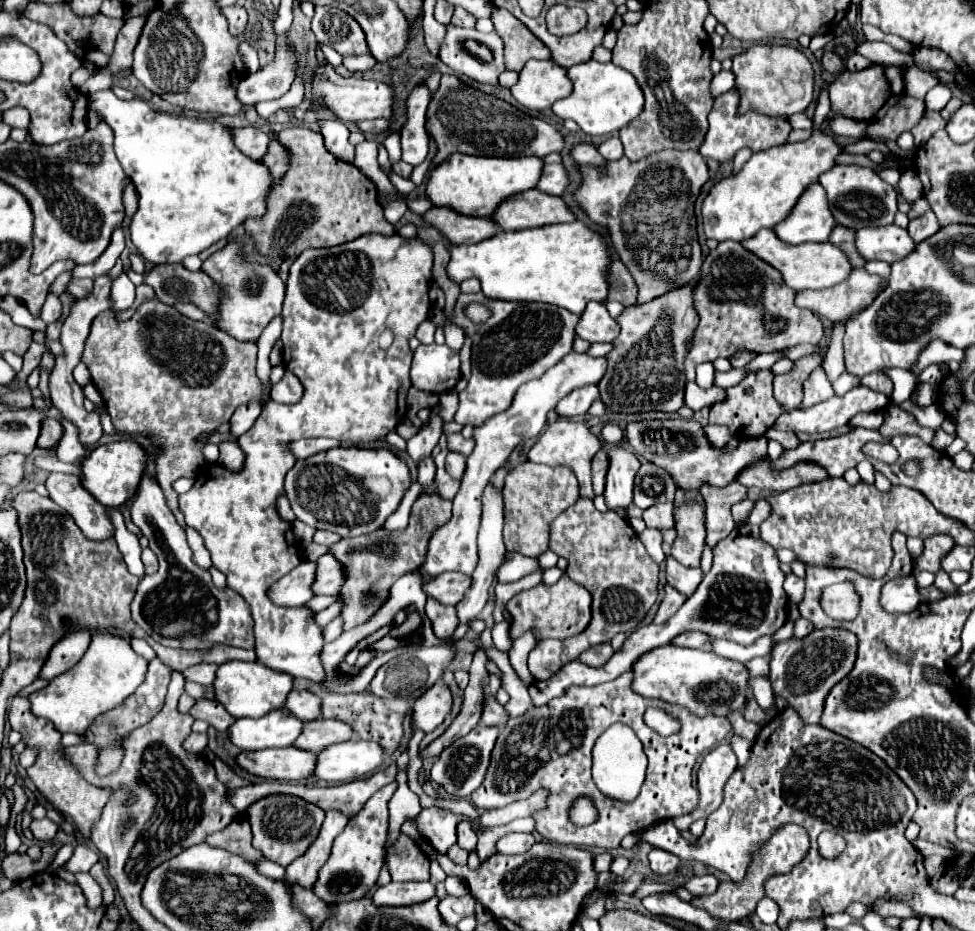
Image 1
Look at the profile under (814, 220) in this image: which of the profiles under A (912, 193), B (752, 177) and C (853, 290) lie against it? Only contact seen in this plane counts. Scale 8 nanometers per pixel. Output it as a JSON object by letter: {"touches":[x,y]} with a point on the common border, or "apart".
{"A":"apart","B":{"touches":[795,205]},"C":"apart"}

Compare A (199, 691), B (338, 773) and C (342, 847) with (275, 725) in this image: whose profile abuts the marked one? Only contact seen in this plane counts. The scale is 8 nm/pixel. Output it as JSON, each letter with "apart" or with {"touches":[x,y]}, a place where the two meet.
{"A":"apart","B":"apart","C":"apart"}

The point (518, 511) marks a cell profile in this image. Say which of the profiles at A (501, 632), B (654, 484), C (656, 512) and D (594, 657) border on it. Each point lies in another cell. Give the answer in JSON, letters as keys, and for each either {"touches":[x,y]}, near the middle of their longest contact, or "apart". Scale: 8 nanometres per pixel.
{"A":"apart","B":"apart","C":"apart","D":"apart"}

